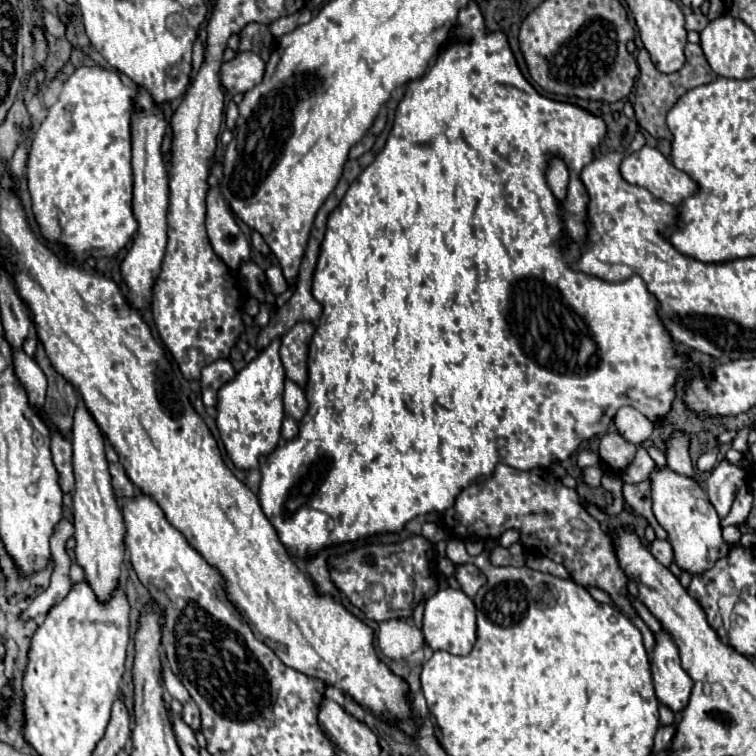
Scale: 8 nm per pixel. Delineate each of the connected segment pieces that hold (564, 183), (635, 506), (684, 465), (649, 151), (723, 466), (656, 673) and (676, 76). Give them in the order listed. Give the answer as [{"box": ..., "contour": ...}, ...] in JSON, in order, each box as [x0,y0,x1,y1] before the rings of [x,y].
[{"box":[546,159,568,201],"contour":[[[552,159],[546,179],[552,193],[562,201],[566,197],[566,187],[568,187],[568,167],[560,159]]]},{"box":[622,480,668,540],"contour":[[[645,480],[638,484],[623,484],[622,494],[627,504],[639,515],[644,516],[655,531],[656,538],[667,540],[668,534],[660,527],[652,511],[650,482]]]},{"box":[668,433,696,481],"contour":[[[674,433],[670,443],[668,443],[668,467],[684,477],[690,477],[696,481],[696,471],[690,467],[690,457],[688,457],[688,437],[682,433]]]},{"box":[622,145,698,207],"contour":[[[644,145],[640,151],[622,159],[622,177],[648,189],[654,197],[678,207],[682,201],[696,193],[698,185],[680,169],[676,169],[658,149]]]},{"box":[706,459,746,517],"contour":[[[722,459],[710,473],[710,477],[706,479],[706,493],[710,503],[714,505],[714,509],[718,511],[720,517],[726,517],[738,487],[742,487],[746,483],[746,473],[744,469],[740,469],[738,465],[730,463],[728,459]]]},{"box":[650,631,694,713],"contour":[[[668,631],[656,635],[656,647],[650,657],[652,663],[652,683],[656,697],[672,713],[680,713],[688,705],[694,681],[680,665],[678,647]]]},{"box":[634,43,714,139],"contour":[[[694,43],[686,45],[686,63],[684,63],[684,67],[676,73],[670,73],[670,75],[660,73],[656,69],[656,65],[652,63],[646,49],[638,49],[636,61],[638,61],[638,67],[640,67],[640,77],[636,81],[636,101],[634,101],[634,111],[636,111],[638,125],[656,139],[670,139],[670,129],[666,125],[666,113],[674,107],[674,103],[686,91],[714,81],[714,73],[712,73],[712,69],[710,69],[704,53],[702,53],[702,47],[694,45]]]}]

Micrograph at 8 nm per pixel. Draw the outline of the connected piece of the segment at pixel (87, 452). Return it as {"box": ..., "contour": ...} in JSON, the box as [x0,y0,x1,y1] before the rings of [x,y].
{"box":[72,405,126,601],"contour":[[[78,405],[72,425],[72,463],[74,463],[74,527],[76,527],[76,561],[86,571],[86,581],[92,585],[100,601],[108,601],[118,587],[120,565],[126,553],[124,547],[124,519],[118,499],[112,489],[112,477],[108,473],[108,461],[104,455],[106,437],[102,435],[92,413]]]}

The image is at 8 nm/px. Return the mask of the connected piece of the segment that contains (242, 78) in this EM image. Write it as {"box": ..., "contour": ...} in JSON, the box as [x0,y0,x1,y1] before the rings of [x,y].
{"box":[220,51,266,93],"contour":[[[240,51],[232,61],[224,61],[220,67],[220,83],[230,93],[246,93],[258,85],[264,77],[266,63],[252,51]]]}

